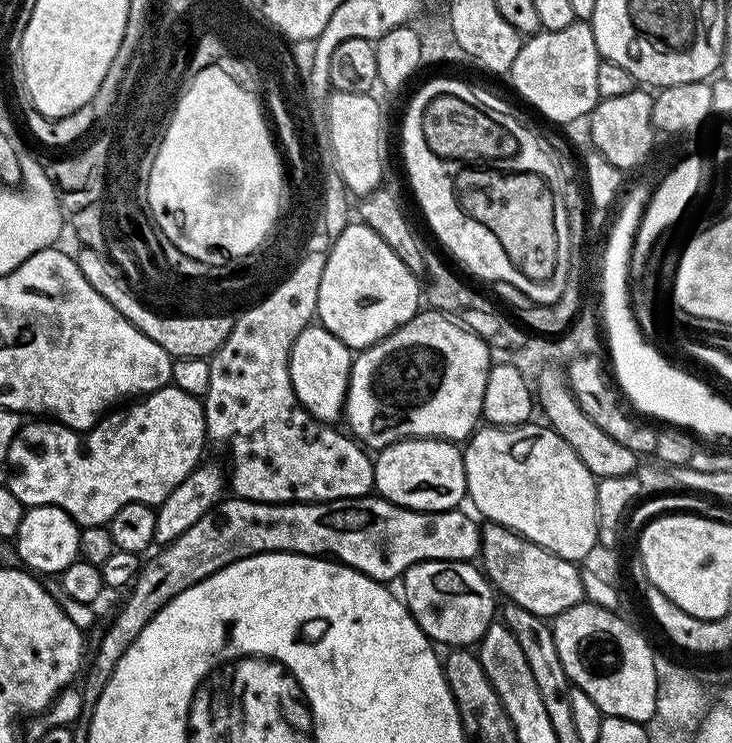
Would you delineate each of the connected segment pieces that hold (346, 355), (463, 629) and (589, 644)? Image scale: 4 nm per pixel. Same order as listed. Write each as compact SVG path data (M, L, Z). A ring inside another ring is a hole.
M319 323L309 324L306 330L302 330L302 334L298 334L288 359L290 382L298 402L314 419L336 422L336 419L339 421L343 417L353 359L353 349L347 348Z
M467 560L418 562L404 571L403 584L402 599L420 629L429 640L440 646L449 644L452 650L479 645L494 622L492 615L498 612L493 585L475 563Z
M581 602L558 614L552 621L554 642L558 646L558 658L566 666L568 679L575 687L582 689L594 701L594 706L605 716L630 718L644 724L655 714L655 660L657 653L652 652L648 640L636 628L631 628L615 611L602 606Z

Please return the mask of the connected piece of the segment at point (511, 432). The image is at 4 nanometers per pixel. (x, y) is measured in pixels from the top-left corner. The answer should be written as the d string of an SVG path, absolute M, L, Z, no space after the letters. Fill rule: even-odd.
M529 422L515 428L484 426L472 433L463 449L467 499L470 504L472 500L473 506L485 516L485 521L509 528L555 556L581 562L598 548L597 477L582 466L582 458L570 450L567 442L551 426L536 423Z

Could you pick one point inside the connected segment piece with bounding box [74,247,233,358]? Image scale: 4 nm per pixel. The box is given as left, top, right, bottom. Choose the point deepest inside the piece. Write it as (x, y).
(180, 336)

